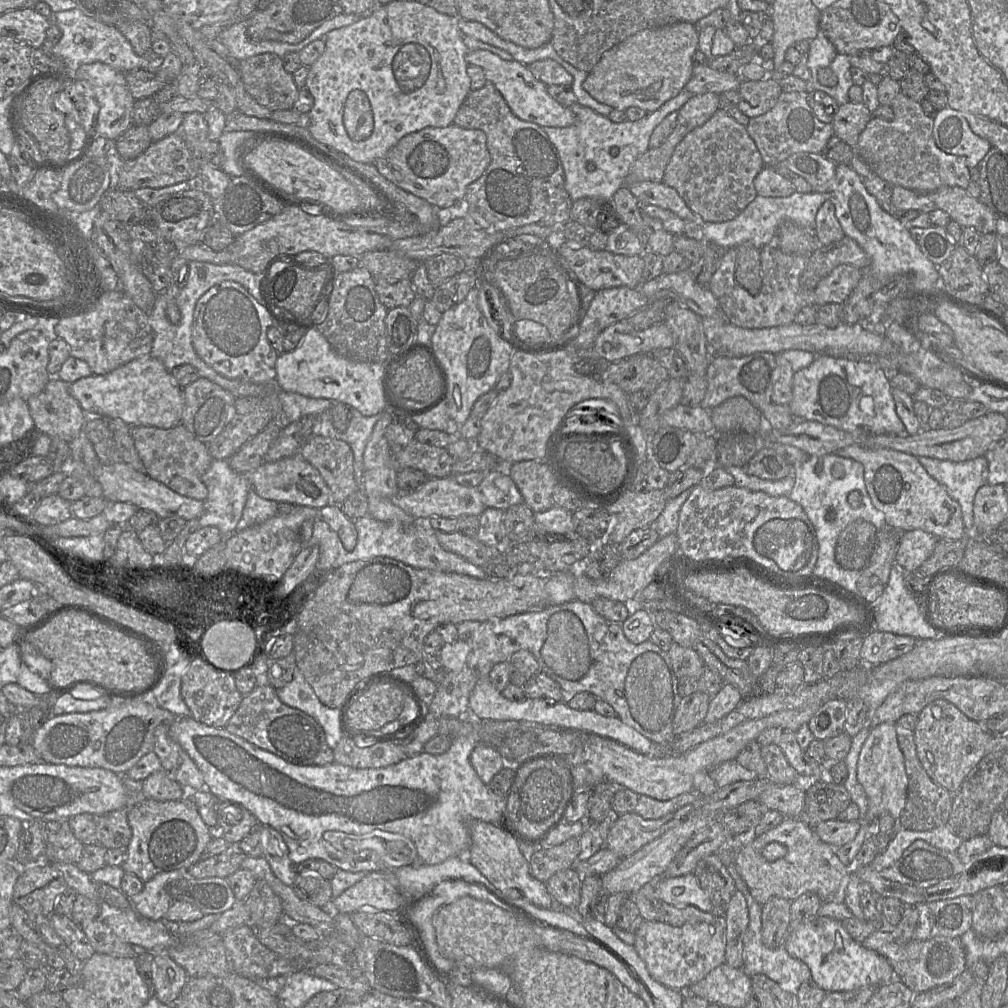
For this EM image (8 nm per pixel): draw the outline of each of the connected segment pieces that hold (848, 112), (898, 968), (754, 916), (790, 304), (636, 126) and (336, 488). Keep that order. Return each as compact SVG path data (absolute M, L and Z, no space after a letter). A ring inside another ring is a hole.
M847 102L839 106L832 121L834 136L855 149L862 131L871 119L864 103Z
M880 927L861 944L885 957L891 963L896 976L915 993L949 982L967 969L965 950L959 938L937 936L901 943L895 940L889 927Z
M750 892L742 893L745 897L749 923L744 935L744 964L743 971L749 977L755 974L763 974L779 984L783 989L797 994L800 985L810 980L811 971L802 961L790 956L785 949L784 943L775 949L769 949L762 943L761 938L761 915L762 906L752 897Z
M745 242L725 251L708 288L717 298L728 323L749 329L768 328L793 323L797 313L805 306L841 305L863 275L863 270L857 267L839 265L815 288L805 289L800 285L800 276L806 263L807 257L786 254L774 244L757 248Z
M684 88L656 111L647 113L639 120L621 123L614 123L589 107L575 103L570 107L576 116L574 125L544 127L544 132L558 151L564 169L564 186L571 199L576 201L588 197L600 203L609 203L615 192L625 186L625 178L636 160L649 149L649 139L654 128L666 116L677 112L692 96ZM588 162L594 163L594 171L587 170Z
M311 436L298 454L319 471L330 489L332 503L341 505L359 490L354 477L353 452L344 441Z

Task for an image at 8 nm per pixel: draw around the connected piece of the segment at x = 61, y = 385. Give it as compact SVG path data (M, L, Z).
M51 378L43 391L26 403L37 432L70 443L83 430L88 416L69 393L69 385L59 378Z

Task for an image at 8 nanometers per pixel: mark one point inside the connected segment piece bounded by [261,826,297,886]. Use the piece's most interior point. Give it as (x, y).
(276, 852)

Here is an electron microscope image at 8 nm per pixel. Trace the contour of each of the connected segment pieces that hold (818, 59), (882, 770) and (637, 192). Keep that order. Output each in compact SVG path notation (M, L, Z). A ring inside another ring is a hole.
M819 31L817 37L810 41L806 66L811 73L811 79L807 82L808 92L823 91L839 103L841 99L843 99L843 95L837 91L840 89L840 84L837 82L836 86L827 87L821 85L818 81L818 70L820 68L829 67L837 54L834 45L821 31Z
M884 722L870 728L869 734L861 747L861 751L857 763L857 779L862 785L868 799L868 810L865 814L865 819L861 820L861 827L856 837L849 843L835 849L835 852L840 859L841 863L848 868L856 865L855 857L859 852L865 839L871 835L875 836L878 831L878 816L882 813L889 813L894 819L899 819L900 814L906 804L908 777L906 774L904 756L899 747L897 740L897 727L894 723Z
M643 181L629 186L641 205L655 205L674 212L685 220L698 220L674 188L663 182Z

